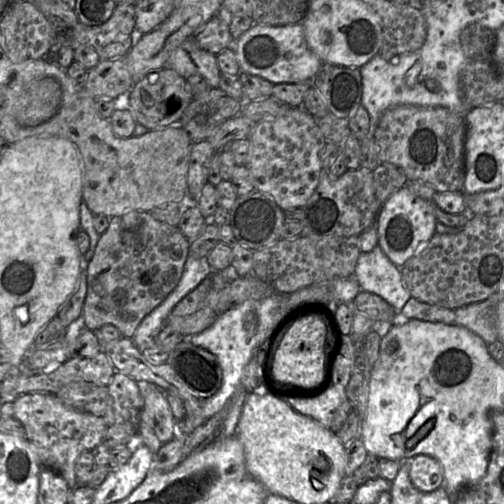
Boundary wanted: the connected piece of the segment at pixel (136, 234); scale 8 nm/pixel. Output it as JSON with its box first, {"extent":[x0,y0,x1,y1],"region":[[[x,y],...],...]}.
{"extent":[81,211,190,338],"region":[[[129,211],[111,217],[87,266],[87,293],[81,314],[85,327],[97,331],[102,326],[111,324],[119,330],[122,337],[131,338],[140,322],[175,289],[190,254],[190,240],[177,226],[158,221],[149,212]]]}

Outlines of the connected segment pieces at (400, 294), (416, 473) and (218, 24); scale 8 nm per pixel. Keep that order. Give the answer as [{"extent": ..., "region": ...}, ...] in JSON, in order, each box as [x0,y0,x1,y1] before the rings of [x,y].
[{"extent":[354,244,411,312],"region":[[[378,244],[370,252],[362,252],[358,258],[354,275],[362,290],[376,294],[400,312],[411,295],[404,285],[401,267],[395,265]]]},{"extent":[409,455,444,492],"region":[[[417,455],[409,461],[409,475],[413,486],[422,492],[432,492],[444,485],[440,463],[428,455]]]},{"extent":[193,9,234,55],"region":[[[221,9],[220,14],[208,21],[193,39],[197,45],[214,55],[219,54],[229,46],[233,46],[234,40],[230,32],[232,14],[226,9]]]}]

